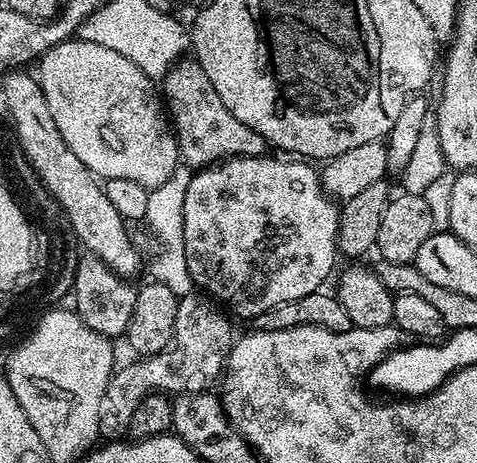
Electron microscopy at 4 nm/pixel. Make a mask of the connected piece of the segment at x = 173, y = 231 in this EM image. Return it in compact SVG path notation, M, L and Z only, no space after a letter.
M178 165L175 173L171 173L171 177L163 181L163 185L152 188L147 197L147 213L143 220L144 226L149 226L158 247L157 256L153 259L152 278L167 285L167 289L171 289L171 293L179 297L192 295L195 291L191 269L187 269L187 253L183 245L183 200L187 198L187 185L191 185L194 173L194 168Z

